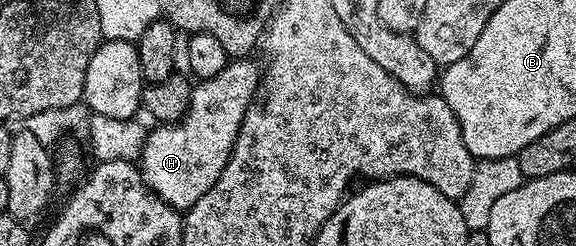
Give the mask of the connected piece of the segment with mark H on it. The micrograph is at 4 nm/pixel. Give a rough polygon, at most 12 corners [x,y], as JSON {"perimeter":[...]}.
{"perimeter":[[248,57],[199,80],[176,123],[147,132],[144,183],[187,212],[200,147],[238,137],[262,87]]}

